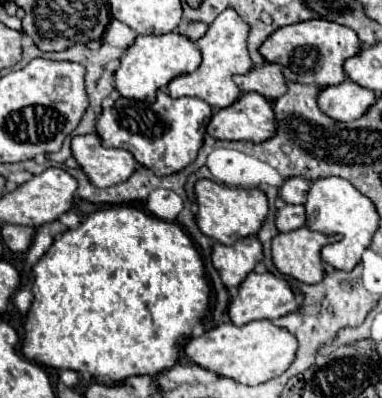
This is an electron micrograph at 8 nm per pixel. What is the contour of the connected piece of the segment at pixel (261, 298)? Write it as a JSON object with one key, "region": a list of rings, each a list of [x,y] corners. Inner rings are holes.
{"region":[[[251,272],[243,284],[239,286],[239,292],[237,296],[231,296],[229,298],[229,304],[227,304],[227,316],[231,318],[233,324],[237,326],[243,326],[251,320],[261,320],[261,318],[267,318],[267,320],[275,320],[279,316],[285,316],[289,312],[295,312],[299,308],[299,302],[301,302],[301,294],[293,292],[289,282],[283,280],[283,278],[277,278],[275,274],[271,272]]]}

